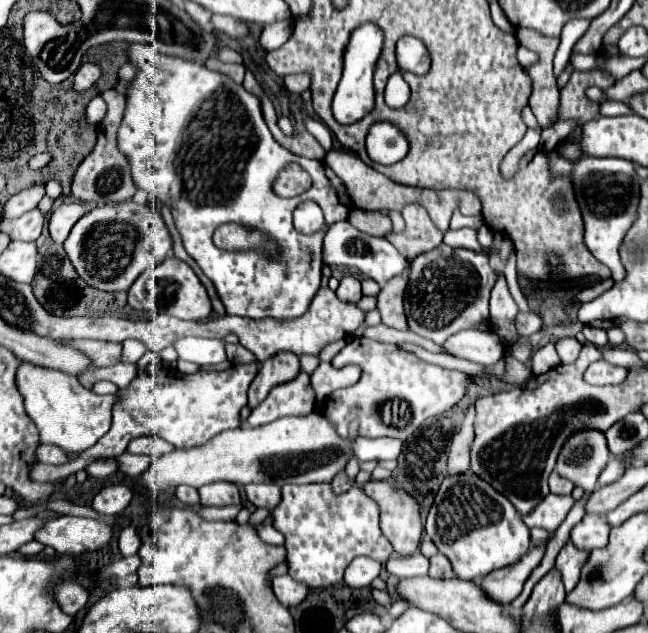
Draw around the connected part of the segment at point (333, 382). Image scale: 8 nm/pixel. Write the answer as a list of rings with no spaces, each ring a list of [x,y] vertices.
[[[321,362],[317,370],[311,374],[311,384],[317,394],[317,400],[327,398],[331,392],[339,388],[353,386],[359,380],[359,368],[357,366],[345,366],[345,368],[335,368],[331,362]]]

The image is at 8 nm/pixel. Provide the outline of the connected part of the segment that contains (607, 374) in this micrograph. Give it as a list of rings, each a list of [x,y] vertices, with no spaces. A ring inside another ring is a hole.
[[[593,362],[587,372],[585,372],[585,380],[589,384],[595,386],[603,386],[603,384],[621,384],[627,376],[627,370],[623,370],[621,366],[611,366],[609,362]]]

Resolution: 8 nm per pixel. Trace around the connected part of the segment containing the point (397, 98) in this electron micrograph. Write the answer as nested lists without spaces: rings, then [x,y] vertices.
[[[403,72],[394,73],[387,82],[385,88],[385,101],[386,103],[394,108],[404,106],[410,98],[409,89],[401,89],[401,81],[403,80]]]

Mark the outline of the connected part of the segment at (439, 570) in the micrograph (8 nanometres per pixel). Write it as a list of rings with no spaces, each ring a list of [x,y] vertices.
[[[435,554],[435,556],[429,558],[429,562],[431,562],[431,566],[429,566],[429,576],[431,578],[453,578],[455,576],[453,568],[451,568],[451,564],[447,560],[447,556]]]

